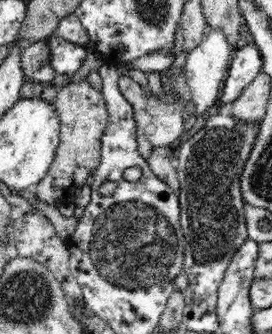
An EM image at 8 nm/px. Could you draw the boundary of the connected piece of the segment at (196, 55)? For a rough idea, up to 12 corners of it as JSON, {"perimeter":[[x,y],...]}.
{"perimeter":[[206,32],[184,67],[199,118],[217,110],[232,45]]}

